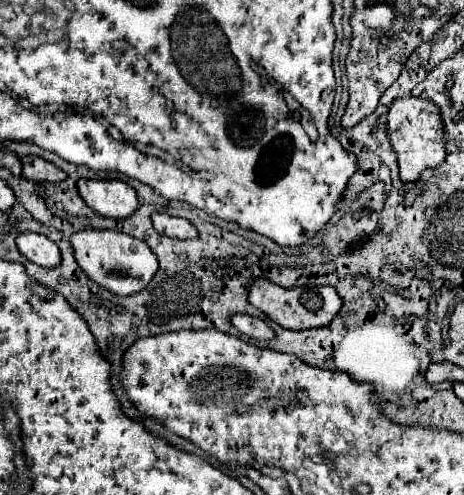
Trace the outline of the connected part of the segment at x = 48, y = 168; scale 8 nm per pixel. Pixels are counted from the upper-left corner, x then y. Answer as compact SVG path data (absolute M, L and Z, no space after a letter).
M24 157L22 159L22 175L30 181L38 181L38 183L58 183L66 179L66 173L62 169L58 169L56 165L40 159L40 157Z

